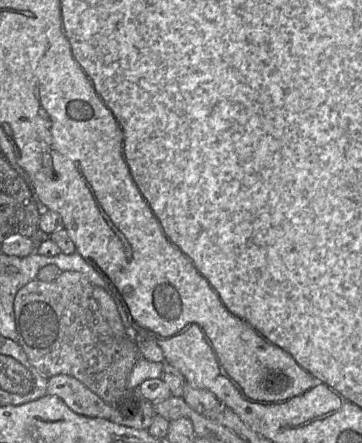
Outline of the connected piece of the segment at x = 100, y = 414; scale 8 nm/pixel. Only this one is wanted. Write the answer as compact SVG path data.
M58 374L48 378L47 393L61 398L77 414L92 418L110 418L110 405L72 376Z

